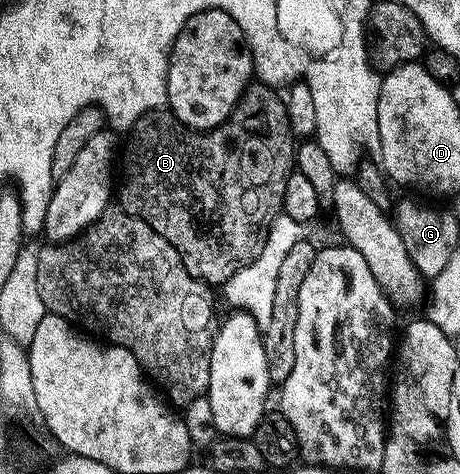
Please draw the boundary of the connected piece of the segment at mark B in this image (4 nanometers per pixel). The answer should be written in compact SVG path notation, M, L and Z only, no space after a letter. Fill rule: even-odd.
M253 81L228 119L210 131L185 127L168 109L148 111L128 128L119 151L115 199L120 210L139 217L179 253L187 273L210 285L231 279L238 268L261 255L270 224L282 210L289 172L295 167L295 136L289 126L282 96L272 86Z

